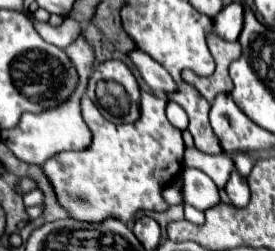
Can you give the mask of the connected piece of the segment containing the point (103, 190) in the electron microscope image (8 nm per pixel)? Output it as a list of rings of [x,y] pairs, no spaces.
[[[86,92],[80,100],[82,118],[92,132],[92,144],[84,150],[54,154],[44,162],[44,172],[54,184],[60,204],[72,218],[82,222],[102,222],[106,218],[128,222],[138,210],[166,210],[168,204],[162,200],[160,190],[182,172],[184,156],[182,132],[164,114],[166,100],[156,98],[152,92],[142,92],[140,118],[132,124],[108,122]]]

